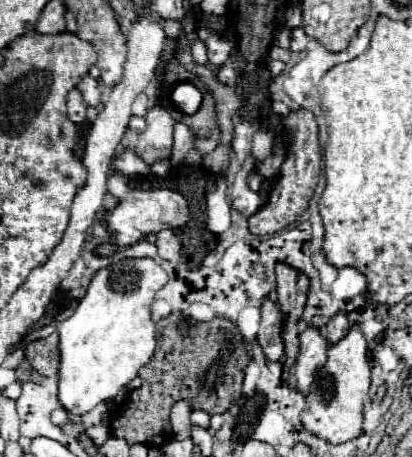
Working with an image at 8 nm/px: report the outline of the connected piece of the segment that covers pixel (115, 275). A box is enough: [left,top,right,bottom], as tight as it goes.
[58,258,168,414]

